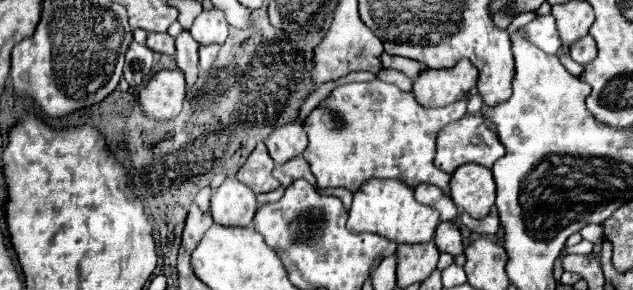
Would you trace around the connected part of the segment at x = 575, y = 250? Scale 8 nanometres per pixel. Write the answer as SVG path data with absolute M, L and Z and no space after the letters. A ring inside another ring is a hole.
M582 240L580 243L567 247L565 246L564 249L562 249L561 253L566 254L586 254L590 253L593 250L593 244L589 241Z

